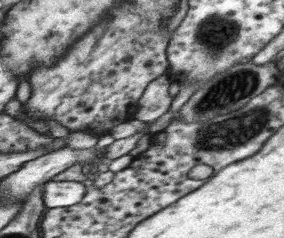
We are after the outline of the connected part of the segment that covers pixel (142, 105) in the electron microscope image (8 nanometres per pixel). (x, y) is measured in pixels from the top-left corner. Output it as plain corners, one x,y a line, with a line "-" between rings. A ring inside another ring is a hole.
164,74
156,80
152,80
144,89
144,93
137,103
133,115
134,119
149,124
167,113
173,102
173,98
168,91
171,82
169,74

